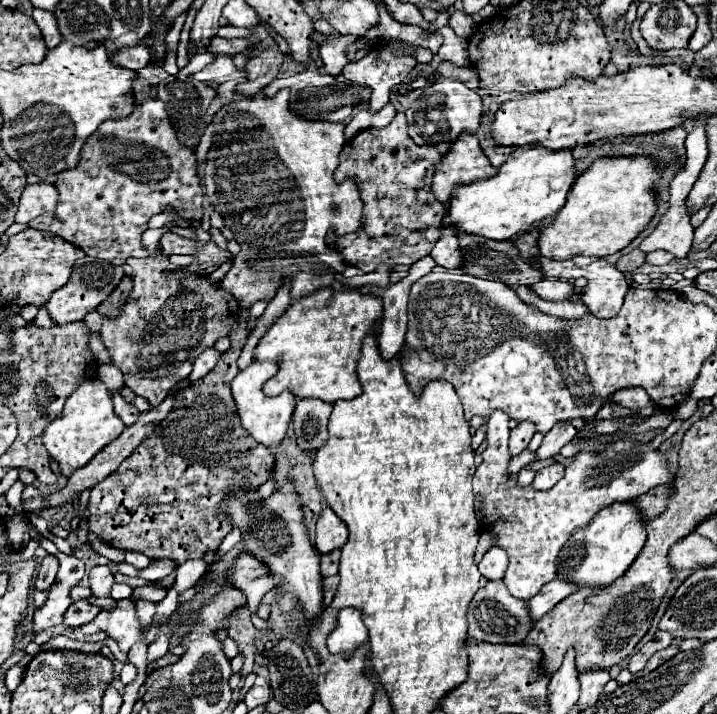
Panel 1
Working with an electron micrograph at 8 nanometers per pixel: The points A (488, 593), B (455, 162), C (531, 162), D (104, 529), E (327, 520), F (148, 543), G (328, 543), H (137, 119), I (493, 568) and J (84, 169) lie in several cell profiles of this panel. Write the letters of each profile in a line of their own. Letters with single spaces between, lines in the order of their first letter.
A
B
C
D F
E G
H J
I

